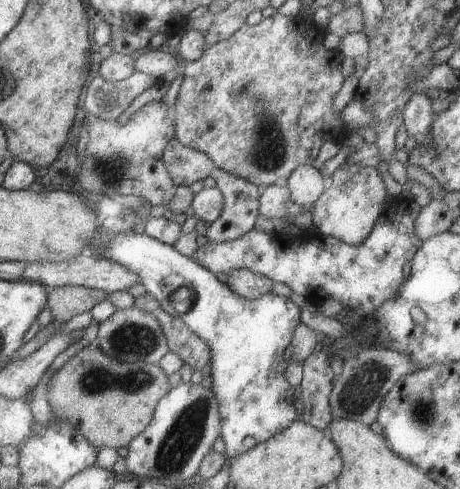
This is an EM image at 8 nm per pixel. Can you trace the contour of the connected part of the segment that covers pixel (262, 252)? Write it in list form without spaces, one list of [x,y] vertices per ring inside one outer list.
[[[395,195],[389,205],[384,208],[381,216],[377,218],[371,232],[365,240],[358,245],[348,245],[333,237],[321,236],[315,228],[304,226],[304,233],[294,237],[284,235],[269,236],[265,230],[251,228],[243,236],[231,240],[231,242],[214,243],[207,241],[206,244],[197,247],[190,259],[199,266],[206,268],[215,274],[233,274],[235,270],[251,270],[262,274],[272,280],[288,286],[292,292],[303,296],[309,303],[320,305],[321,302],[331,298],[337,300],[342,308],[355,310],[360,316],[360,324],[365,326],[365,320],[371,318],[371,314],[385,302],[393,299],[397,288],[403,280],[403,264],[413,258],[415,251],[421,246],[422,240],[417,238],[413,224],[419,214],[420,206],[412,198],[403,198]]]

